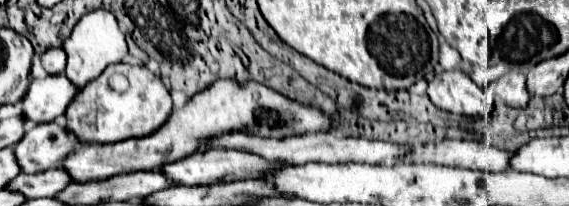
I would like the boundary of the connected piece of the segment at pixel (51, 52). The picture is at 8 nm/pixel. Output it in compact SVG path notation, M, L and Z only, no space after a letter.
M49 48L41 56L41 64L49 74L63 74L63 68L67 64L67 54L61 48Z

